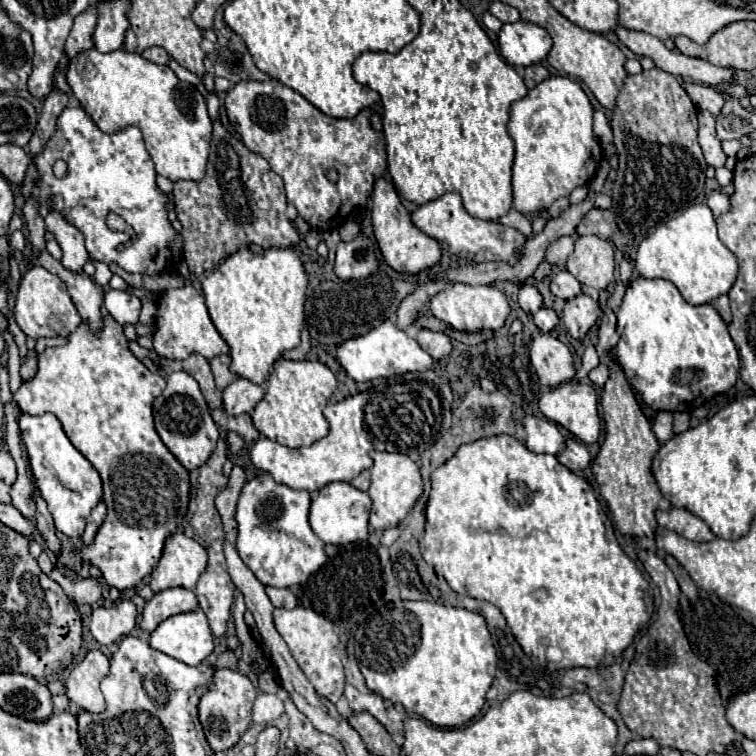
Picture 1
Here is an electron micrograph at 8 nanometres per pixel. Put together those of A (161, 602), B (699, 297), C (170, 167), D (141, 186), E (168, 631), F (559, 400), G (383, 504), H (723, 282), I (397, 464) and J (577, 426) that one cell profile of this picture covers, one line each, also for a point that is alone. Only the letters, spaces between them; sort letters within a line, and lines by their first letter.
A
B H
C
D
E
F J
G I

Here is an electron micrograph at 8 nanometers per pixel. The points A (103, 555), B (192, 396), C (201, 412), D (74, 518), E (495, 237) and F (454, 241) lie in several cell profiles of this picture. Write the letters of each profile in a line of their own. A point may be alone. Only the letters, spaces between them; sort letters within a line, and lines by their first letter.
A
B C
D
E F

